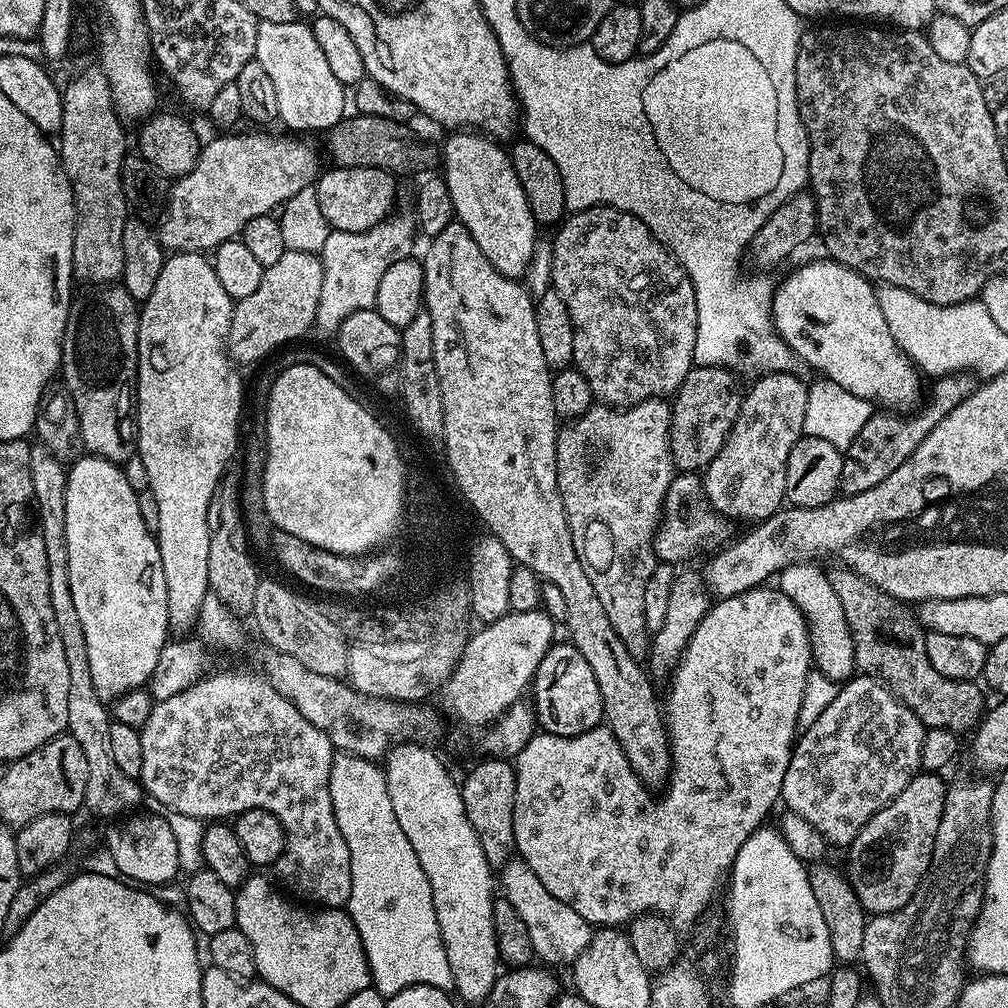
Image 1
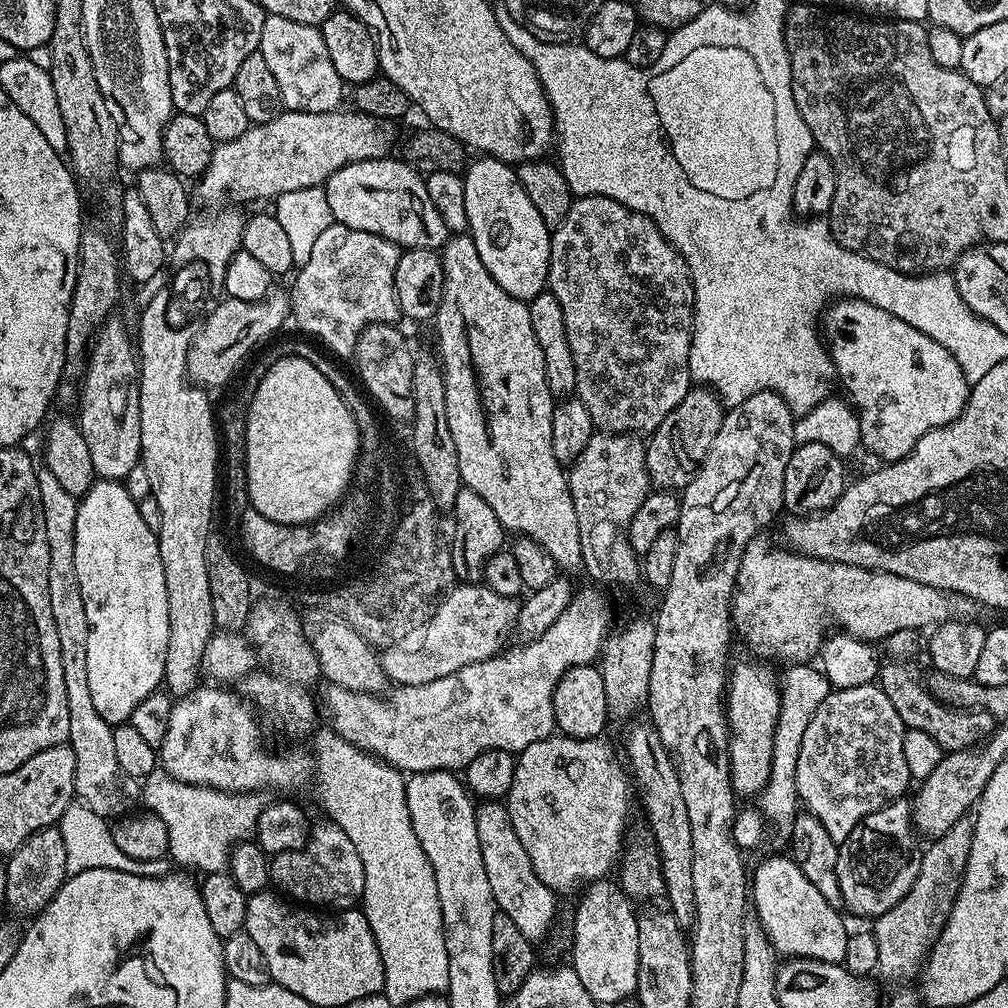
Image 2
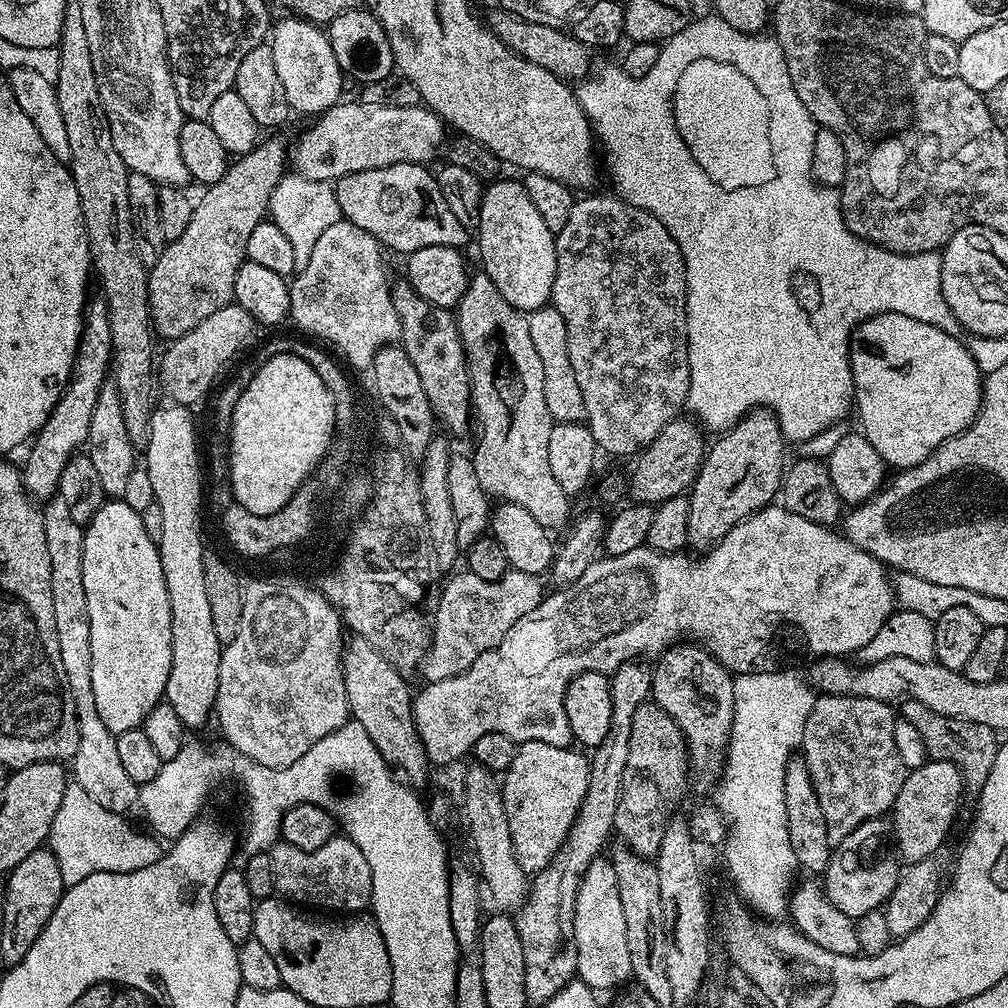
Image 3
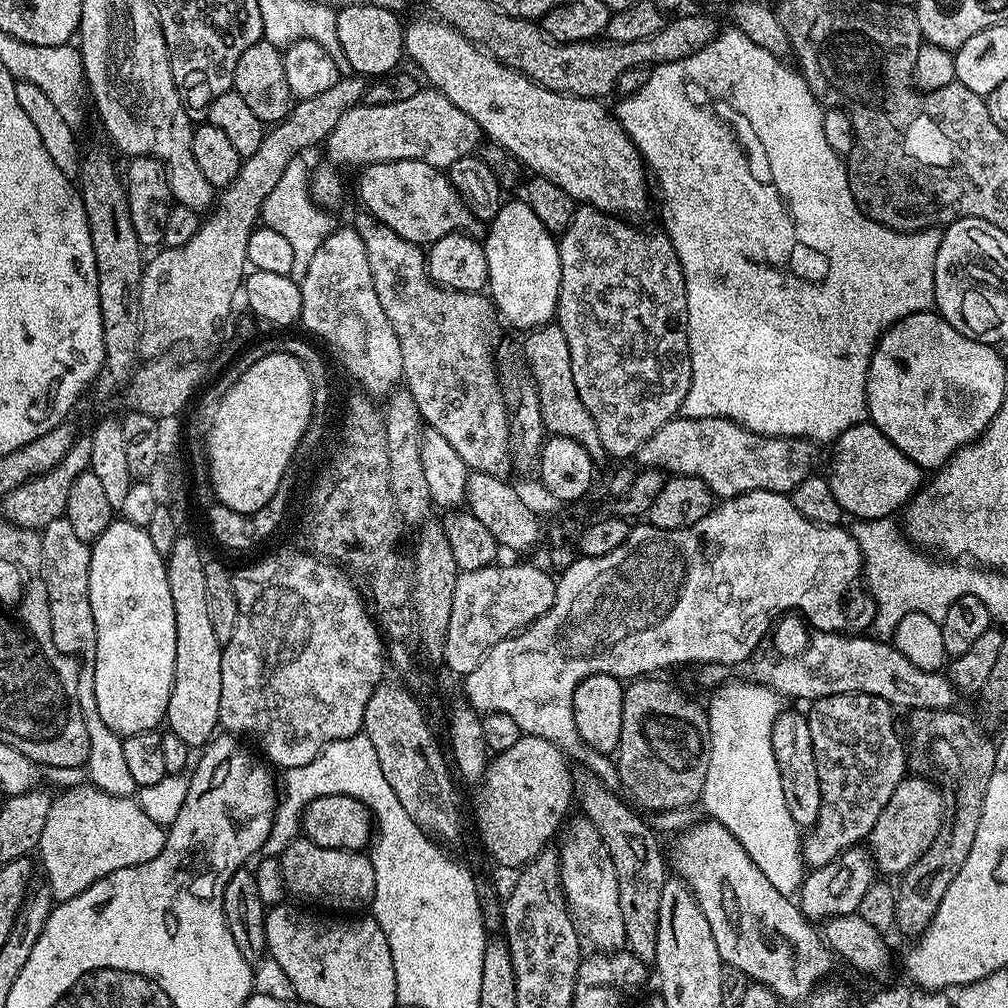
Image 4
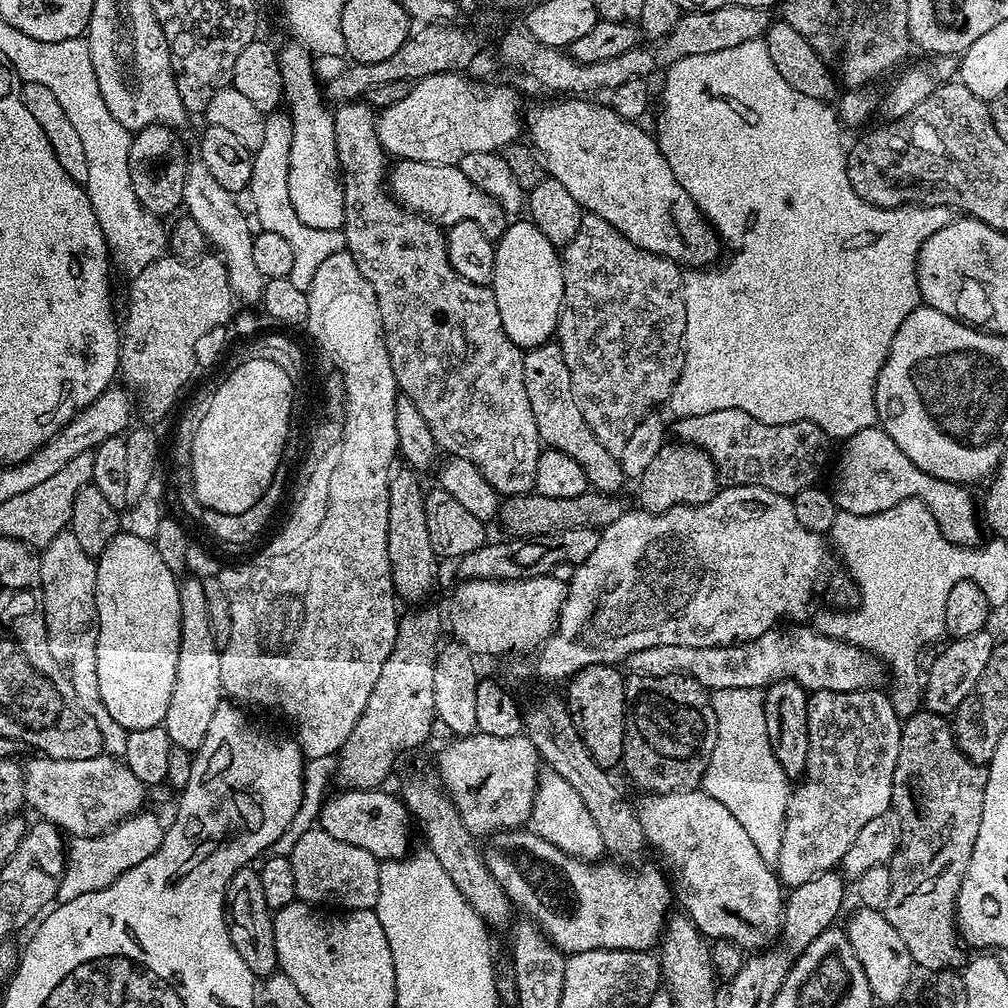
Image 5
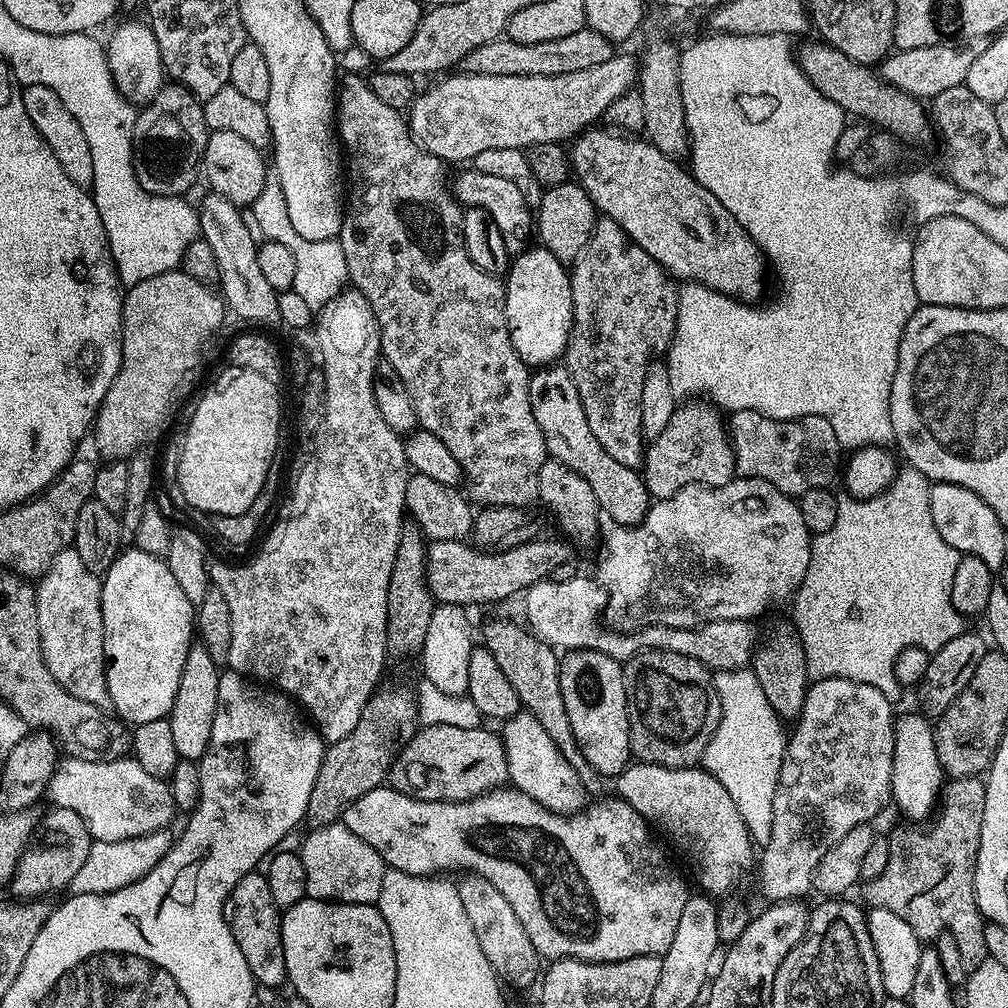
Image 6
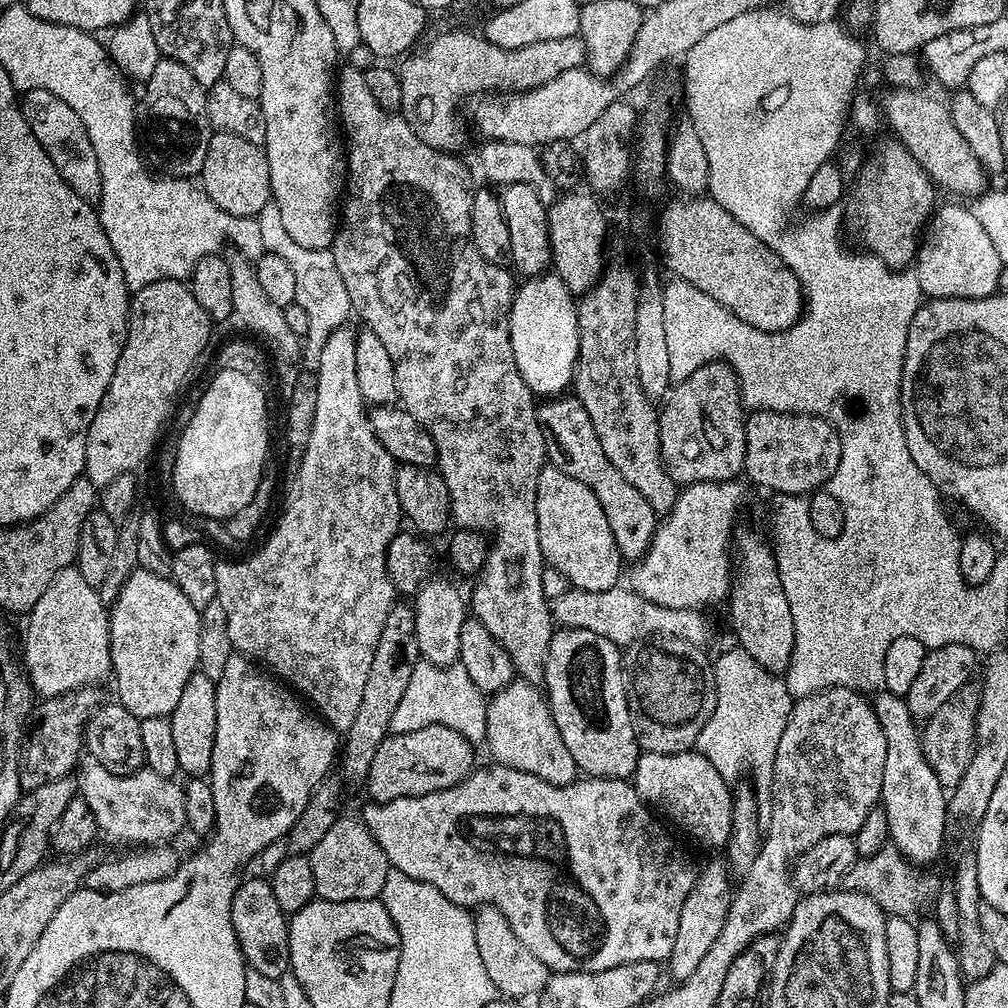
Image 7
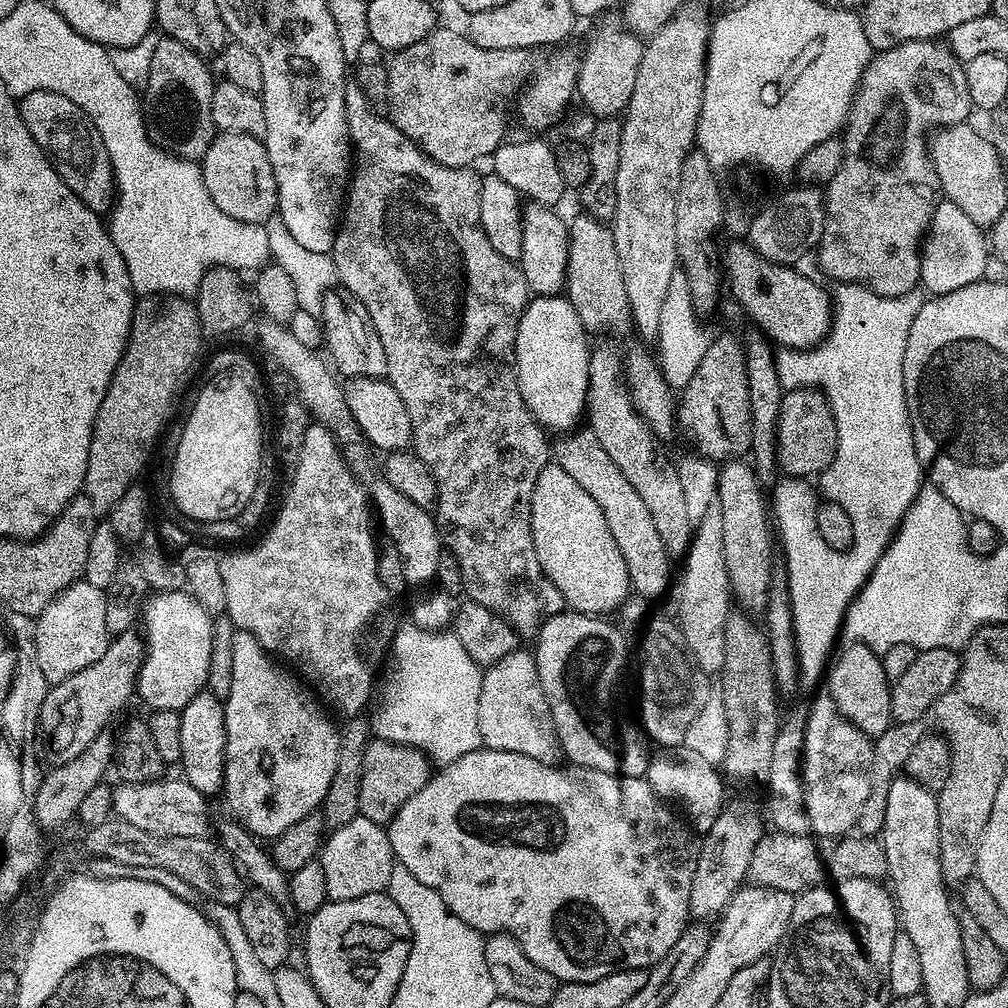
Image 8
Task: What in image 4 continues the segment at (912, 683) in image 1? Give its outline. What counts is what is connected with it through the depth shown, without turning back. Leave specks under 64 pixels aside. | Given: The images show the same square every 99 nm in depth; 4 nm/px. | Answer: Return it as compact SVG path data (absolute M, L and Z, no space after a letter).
M913 708L907 713L907 767L915 775L935 778L948 795L940 833L924 851L922 858L918 858L918 862L914 862L914 866L910 866L898 880L896 928L911 938L919 937L927 930L938 910L938 902L942 902L942 894L946 894L946 886L954 882L958 870L962 870L966 862L966 854L970 854L970 846L974 846L986 786L990 786L990 774L994 774L996 765L997 741L991 740L966 713L956 711L952 708Z

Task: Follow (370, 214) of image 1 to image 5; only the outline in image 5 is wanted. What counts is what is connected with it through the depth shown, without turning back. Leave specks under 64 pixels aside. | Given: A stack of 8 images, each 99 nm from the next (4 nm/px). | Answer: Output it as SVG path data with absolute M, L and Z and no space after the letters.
M396 160L393 165L386 176L387 187L396 203L404 205L409 212L418 212L441 226L473 220L478 222L478 226L482 226L482 230L486 230L486 234L494 242L508 228L510 216L500 201L489 192L483 192L474 182L470 182L470 178L466 178L466 174L462 174L457 165L421 160Z

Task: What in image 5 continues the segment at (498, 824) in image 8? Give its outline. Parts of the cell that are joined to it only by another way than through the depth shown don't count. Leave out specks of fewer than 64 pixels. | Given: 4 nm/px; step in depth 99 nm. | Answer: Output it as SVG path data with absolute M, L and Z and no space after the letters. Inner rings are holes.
M344 790L339 793L341 796L333 800L325 799L318 813L318 827L330 834L330 838L338 838L338 842L350 842L350 846L362 846L362 850L370 850L370 854L374 854L381 862L403 860L410 852L408 843L412 840L413 825L403 799L384 791ZM509 830L507 832L497 832L483 845L482 855L484 864L498 878L504 893L512 899L513 905L517 909L524 911L523 915L531 920L533 924L538 925L544 935L552 941L554 947L559 948L565 954L574 952L585 952L586 950L598 950L599 948L609 948L610 950L626 950L627 952L646 952L657 947L662 933L666 927L666 921L669 919L670 911L668 907L674 904L674 892L670 887L670 880L663 871L660 872L627 872L624 868L619 868L616 864L604 864L605 862L589 862L579 860L576 856L571 856L562 851L558 846L554 846L538 835L535 830Z

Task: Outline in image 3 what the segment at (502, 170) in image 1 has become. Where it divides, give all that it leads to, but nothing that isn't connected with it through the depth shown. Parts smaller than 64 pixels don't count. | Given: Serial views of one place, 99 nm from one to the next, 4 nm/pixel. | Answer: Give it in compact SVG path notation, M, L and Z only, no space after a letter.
M497 178L485 187L480 203L480 260L482 271L498 286L502 298L522 313L545 307L551 301L556 273L556 237L542 222L523 183Z

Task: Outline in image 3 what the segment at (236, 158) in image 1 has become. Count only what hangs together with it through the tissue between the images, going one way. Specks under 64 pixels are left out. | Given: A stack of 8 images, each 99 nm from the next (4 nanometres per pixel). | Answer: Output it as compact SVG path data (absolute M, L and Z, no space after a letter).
M341 102L333 106L333 108L328 108L325 112L319 113L313 120L316 121L301 134L300 141L296 144L296 152L294 148L290 160L293 165L296 163L295 171L299 173L299 175L305 176L306 178L314 178L315 180L335 182L341 180L346 174L358 174L358 170L378 170L382 166L394 166L395 164L427 165L429 163L428 160L434 159L439 152L441 155L442 149L446 144L446 135L444 136L446 125L444 121L440 119L440 115L438 115L437 112L432 112L428 107L421 106L420 104L415 104L414 106L366 106L359 102L353 102L353 104Z

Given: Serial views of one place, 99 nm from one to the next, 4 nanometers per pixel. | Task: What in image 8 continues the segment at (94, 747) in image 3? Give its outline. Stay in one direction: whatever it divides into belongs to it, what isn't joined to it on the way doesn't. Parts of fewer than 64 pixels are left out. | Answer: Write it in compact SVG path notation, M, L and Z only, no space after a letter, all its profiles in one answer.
M83 578L75 580L66 590L62 590L42 610L34 620L34 639L36 641L36 665L42 670L49 685L86 670L90 662L98 662L106 654L110 634L106 630L106 598L104 589L90 586Z

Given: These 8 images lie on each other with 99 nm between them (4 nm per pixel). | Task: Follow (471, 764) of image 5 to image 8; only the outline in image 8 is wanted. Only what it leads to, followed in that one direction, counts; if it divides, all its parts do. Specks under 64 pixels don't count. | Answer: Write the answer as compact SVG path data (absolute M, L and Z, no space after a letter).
M379 738L369 739L362 754L362 778L358 786L359 815L370 818L370 822L375 824L387 825L397 810L410 798L414 798L422 786L426 786L433 772L428 757L417 748L408 748L404 744Z

